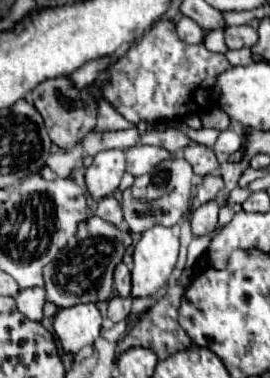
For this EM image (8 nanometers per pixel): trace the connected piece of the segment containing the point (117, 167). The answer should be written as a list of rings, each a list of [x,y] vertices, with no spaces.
[[[105,149],[95,155],[91,167],[85,173],[87,191],[93,199],[107,197],[117,191],[125,173],[125,151]]]

